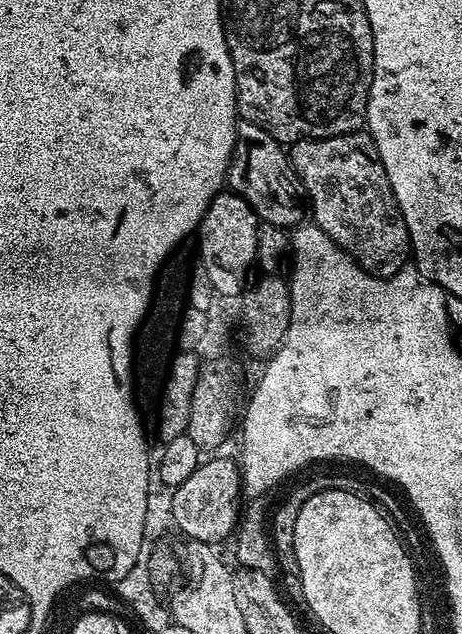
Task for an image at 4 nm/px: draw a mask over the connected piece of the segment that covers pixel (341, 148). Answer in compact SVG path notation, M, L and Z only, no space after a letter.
M360 130L340 136L326 136L320 140L298 140L296 144L290 145L289 155L293 170L303 184L309 216L315 225L325 230L325 234L333 238L338 248L342 248L359 267L371 275L386 278L400 272L412 255L411 235L370 132Z

